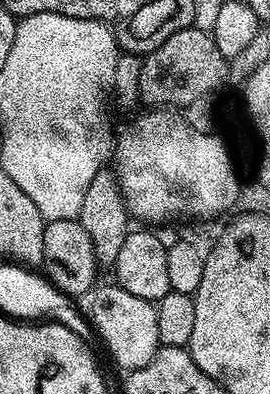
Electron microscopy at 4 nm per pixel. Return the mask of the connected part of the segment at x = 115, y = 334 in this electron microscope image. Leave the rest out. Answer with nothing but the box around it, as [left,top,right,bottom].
[91,285,161,371]

